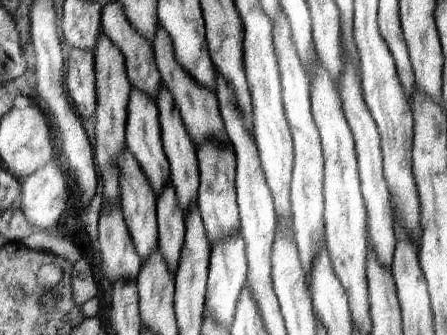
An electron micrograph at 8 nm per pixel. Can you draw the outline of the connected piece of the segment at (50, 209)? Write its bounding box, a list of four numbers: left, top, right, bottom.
[21,163,66,228]

